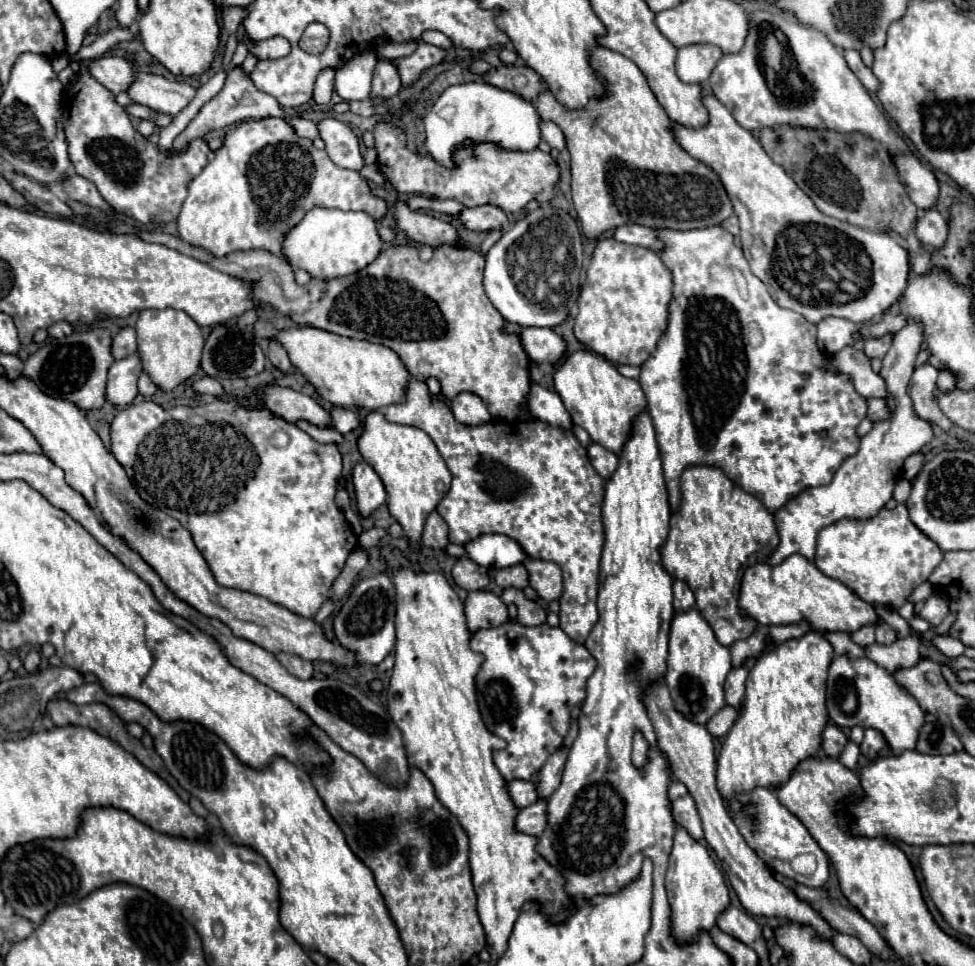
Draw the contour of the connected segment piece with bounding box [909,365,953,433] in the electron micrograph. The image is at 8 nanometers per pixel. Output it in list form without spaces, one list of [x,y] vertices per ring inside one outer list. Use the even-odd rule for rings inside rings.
[[[921,365],[913,371],[911,383],[909,383],[909,397],[913,401],[915,413],[925,419],[939,425],[945,433],[951,429],[951,421],[941,413],[937,401],[935,401],[935,381],[937,381],[937,369],[931,365]]]

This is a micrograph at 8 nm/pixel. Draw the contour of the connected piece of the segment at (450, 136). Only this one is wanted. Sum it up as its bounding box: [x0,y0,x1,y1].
[425,83,541,167]

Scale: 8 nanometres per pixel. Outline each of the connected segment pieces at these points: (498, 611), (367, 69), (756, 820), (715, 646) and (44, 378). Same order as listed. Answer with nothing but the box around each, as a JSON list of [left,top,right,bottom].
[[463,591,509,631],[335,51,377,101],[723,787,829,887],[665,607,731,723],[23,327,113,409]]

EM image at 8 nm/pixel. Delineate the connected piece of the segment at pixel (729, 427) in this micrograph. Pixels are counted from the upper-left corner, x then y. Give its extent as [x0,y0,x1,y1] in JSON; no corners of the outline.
[639,225,867,513]

